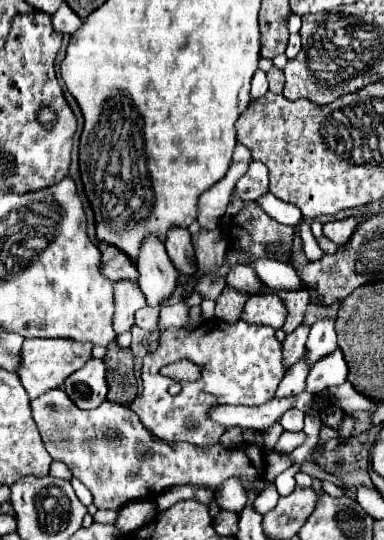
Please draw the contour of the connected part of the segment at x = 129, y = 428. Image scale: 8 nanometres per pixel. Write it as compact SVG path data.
M53 389L53 391L45 393L43 397L33 399L31 415L39 429L43 445L49 451L49 455L53 457L53 461L61 461L71 469L73 477L77 477L91 491L93 503L97 509L121 509L131 501L155 499L165 489L181 485L181 483L219 489L221 483L229 477L239 477L243 481L249 501L253 501L257 497L253 485L259 477L263 477L263 469L265 469L261 447L243 445L237 449L223 449L221 445L213 445L209 449L201 449L191 443L165 443L165 441L159 441L157 437L153 437L151 433L147 433L145 427L141 425L139 417L127 405L105 401L97 409L83 411L77 405L73 405L73 401L67 397L67 393L63 389Z

